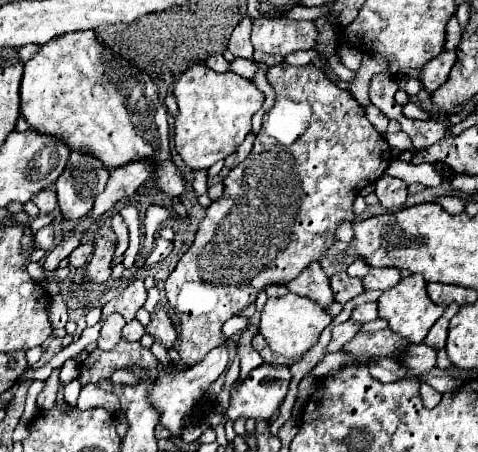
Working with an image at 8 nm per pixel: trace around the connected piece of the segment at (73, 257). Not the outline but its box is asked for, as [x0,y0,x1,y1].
[69,242,93,268]

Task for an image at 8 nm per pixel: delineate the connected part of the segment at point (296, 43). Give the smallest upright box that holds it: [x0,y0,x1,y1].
[251,18,319,56]

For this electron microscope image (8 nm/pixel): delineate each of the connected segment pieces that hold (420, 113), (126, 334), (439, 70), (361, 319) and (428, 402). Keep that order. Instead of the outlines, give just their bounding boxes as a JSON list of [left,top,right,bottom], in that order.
[[402,103,432,120],[123,320,145,342],[423,50,457,92],[351,302,377,324],[421,384,441,408]]

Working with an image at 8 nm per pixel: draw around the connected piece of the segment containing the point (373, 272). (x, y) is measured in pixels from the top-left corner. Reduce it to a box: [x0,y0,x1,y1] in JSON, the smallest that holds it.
[363,268,401,290]

